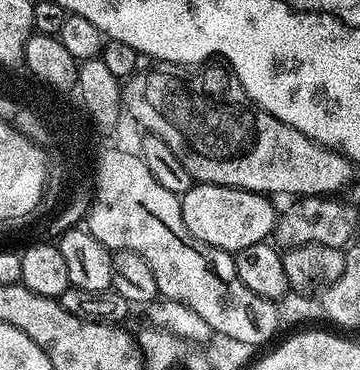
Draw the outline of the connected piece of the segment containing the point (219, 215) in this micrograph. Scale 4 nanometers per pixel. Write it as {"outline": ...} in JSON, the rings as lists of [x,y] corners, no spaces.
{"outline":[[[195,183],[181,193],[184,226],[200,242],[228,253],[244,250],[244,246],[261,244],[275,231],[276,211],[269,195],[249,192],[243,188],[229,188],[227,184]]]}

